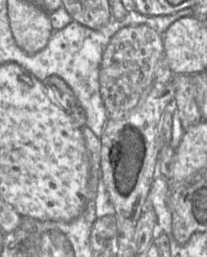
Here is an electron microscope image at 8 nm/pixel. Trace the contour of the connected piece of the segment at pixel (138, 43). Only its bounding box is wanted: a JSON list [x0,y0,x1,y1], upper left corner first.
[99,25,164,119]

